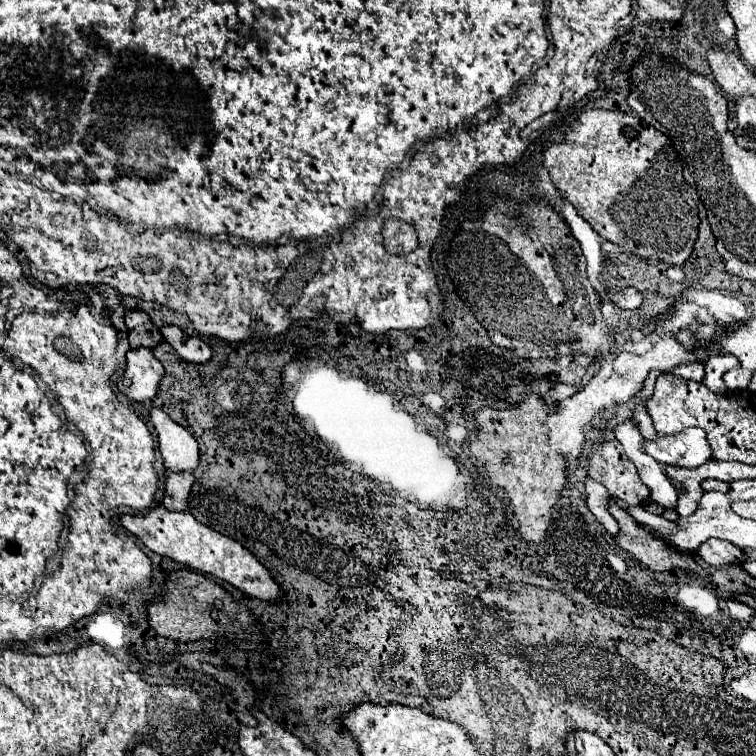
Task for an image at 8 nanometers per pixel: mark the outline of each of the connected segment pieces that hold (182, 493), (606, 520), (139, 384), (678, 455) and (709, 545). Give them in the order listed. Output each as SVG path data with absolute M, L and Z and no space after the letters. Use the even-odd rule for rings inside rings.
M186 471L168 473L162 505L170 511L184 511L192 483L194 483L192 473L186 473Z
M586 477L586 505L592 511L592 515L596 517L596 521L610 533L616 535L620 531L618 521L608 513L608 491L602 483Z
M130 349L126 353L126 371L116 385L132 401L152 401L162 375L164 367L150 353L150 349ZM122 379L130 379L130 385L126 387Z
M688 427L676 435L658 435L656 439L644 439L642 449L660 465L680 465L694 469L696 465L712 459L706 433L698 427Z
M708 539L708 541L704 541L698 547L698 555L708 565L714 565L714 567L734 565L734 563L742 563L744 561L742 551L736 545L724 541L724 539Z

